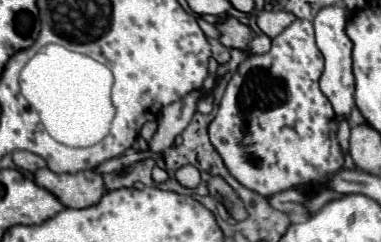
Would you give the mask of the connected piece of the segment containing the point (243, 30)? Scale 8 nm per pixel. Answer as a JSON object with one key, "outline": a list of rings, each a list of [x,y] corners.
{"outline":[[[228,18],[224,24],[218,26],[218,30],[222,32],[220,42],[226,48],[246,48],[250,38],[254,36],[254,32],[248,26],[240,24],[236,18]]]}

